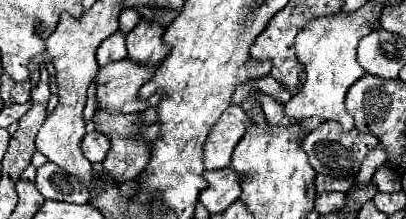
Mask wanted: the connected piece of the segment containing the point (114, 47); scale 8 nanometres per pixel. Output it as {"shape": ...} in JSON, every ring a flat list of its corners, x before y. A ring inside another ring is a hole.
{"shape":[[115,31,111,37,107,37,99,49,97,49,97,63,103,67,111,61,121,61,127,57,127,49,125,49,125,33]]}

